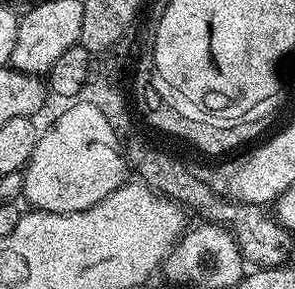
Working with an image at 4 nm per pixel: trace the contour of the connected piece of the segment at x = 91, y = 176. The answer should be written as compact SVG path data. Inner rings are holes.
M82 100L68 106L48 130L40 133L37 148L27 162L22 197L28 198L36 210L58 214L88 210L128 181L124 147L105 112Z

